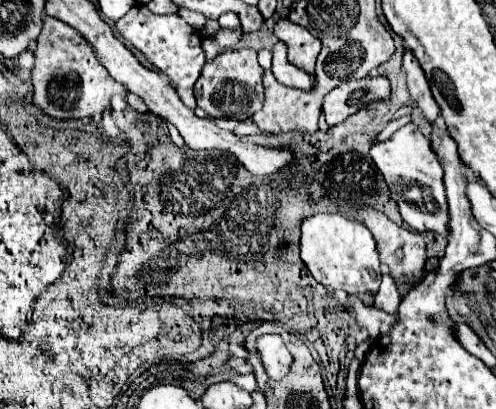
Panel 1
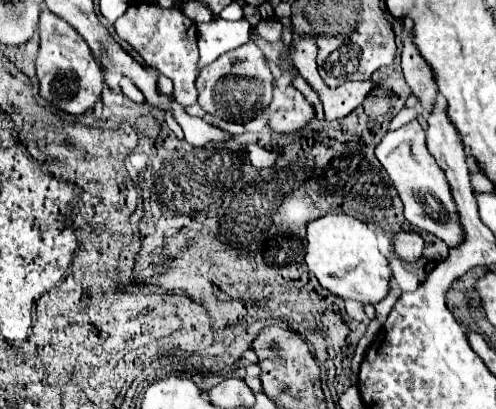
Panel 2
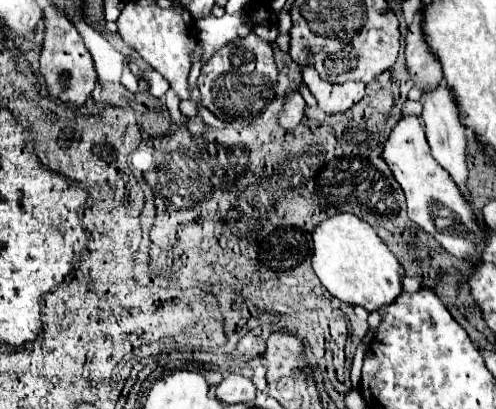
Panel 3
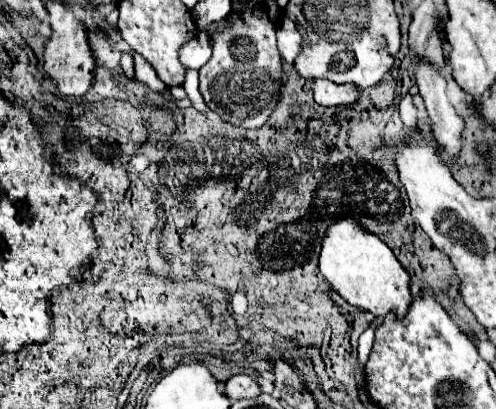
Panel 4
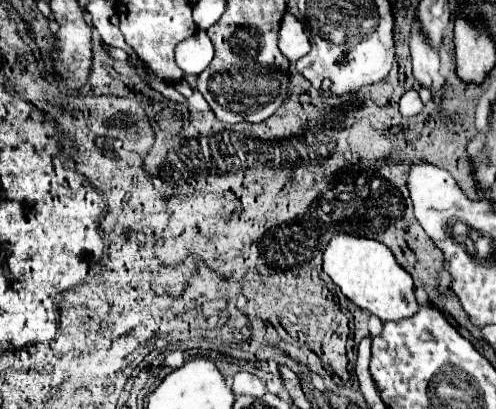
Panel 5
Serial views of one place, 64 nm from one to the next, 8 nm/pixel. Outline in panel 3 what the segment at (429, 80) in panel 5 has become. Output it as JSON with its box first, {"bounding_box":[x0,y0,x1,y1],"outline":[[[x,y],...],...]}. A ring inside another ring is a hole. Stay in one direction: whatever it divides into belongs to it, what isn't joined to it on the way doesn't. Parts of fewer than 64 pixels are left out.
{"bounding_box":[422,82,470,198],"outline":[[[442,82],[436,88],[430,88],[428,92],[422,92],[422,104],[424,104],[424,128],[426,128],[426,138],[428,144],[432,148],[432,156],[442,164],[442,168],[448,170],[448,174],[452,176],[452,180],[458,184],[458,188],[464,192],[466,198],[470,198],[470,192],[466,188],[466,178],[468,178],[468,170],[466,170],[466,160],[464,160],[464,150],[466,150],[466,130],[460,124],[458,118],[458,110],[454,104],[454,98],[448,90],[448,86]]]}

